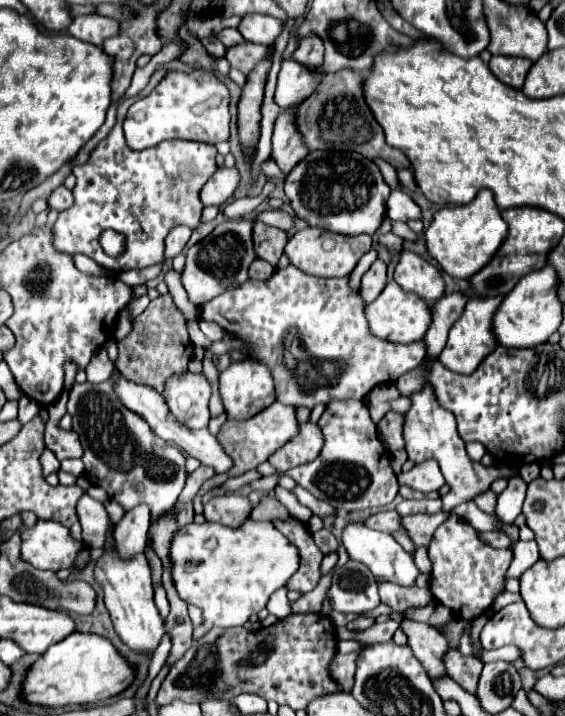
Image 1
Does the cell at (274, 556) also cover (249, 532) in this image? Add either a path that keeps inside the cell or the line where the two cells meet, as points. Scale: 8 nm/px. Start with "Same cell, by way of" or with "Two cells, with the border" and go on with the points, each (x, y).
Same cell, by way of (265, 540)

